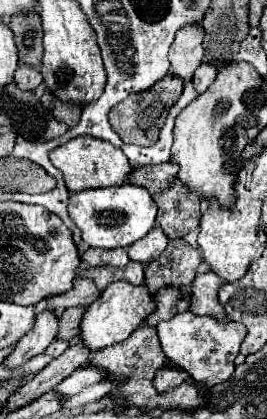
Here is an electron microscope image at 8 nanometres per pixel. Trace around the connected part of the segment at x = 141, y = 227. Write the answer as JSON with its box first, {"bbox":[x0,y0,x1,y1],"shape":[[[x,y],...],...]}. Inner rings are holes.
{"bbox":[69,183,157,249],"shape":[[[133,183],[101,187],[101,189],[85,189],[69,195],[69,217],[83,231],[83,241],[89,247],[113,249],[113,247],[129,247],[149,233],[155,223],[157,205],[149,197],[145,187],[137,187]]]}

